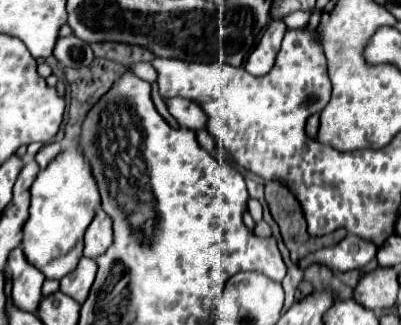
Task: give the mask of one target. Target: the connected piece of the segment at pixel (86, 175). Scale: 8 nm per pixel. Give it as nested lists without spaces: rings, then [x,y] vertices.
[[[78,143],[64,149],[48,169],[40,171],[32,185],[30,219],[24,227],[22,249],[26,259],[38,267],[48,279],[62,279],[76,269],[83,256],[83,238],[96,207],[100,207],[100,193],[92,171],[82,157]]]

